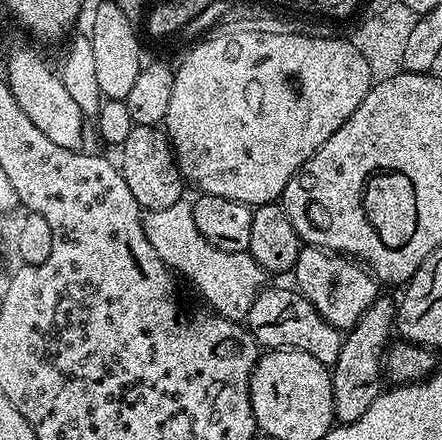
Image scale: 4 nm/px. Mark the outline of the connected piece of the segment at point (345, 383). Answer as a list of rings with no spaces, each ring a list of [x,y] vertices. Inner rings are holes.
[[[384,295],[377,296],[375,303],[358,319],[353,329],[347,330],[342,347],[338,351],[338,359],[330,367],[332,375],[332,398],[334,399],[334,418],[339,424],[354,423],[366,411],[370,411],[370,403],[382,392],[382,358],[390,344],[396,324],[395,300]]]

